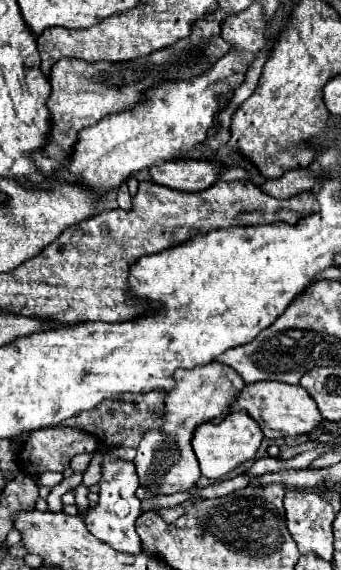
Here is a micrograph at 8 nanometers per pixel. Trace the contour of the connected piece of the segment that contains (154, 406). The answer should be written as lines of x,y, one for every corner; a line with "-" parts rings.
153,391
153,393
125,393
121,401
103,401
97,409
91,409
89,413
77,413
77,417
71,417
69,421
63,421
61,427
77,427
93,433
107,445
115,447
137,447
143,433
149,429
159,429
163,423
165,413
165,393

